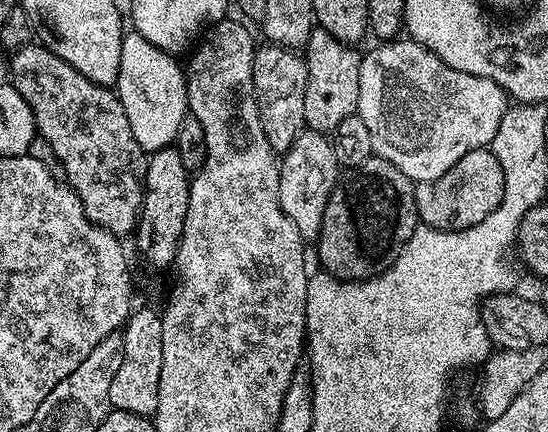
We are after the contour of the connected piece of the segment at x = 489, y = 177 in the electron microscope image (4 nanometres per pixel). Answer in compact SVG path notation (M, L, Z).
M483 148L468 152L444 176L431 182L419 182L415 185L416 208L421 225L434 230L463 230L472 228L484 220L501 204L506 187L506 177L500 166L500 160L493 149Z

